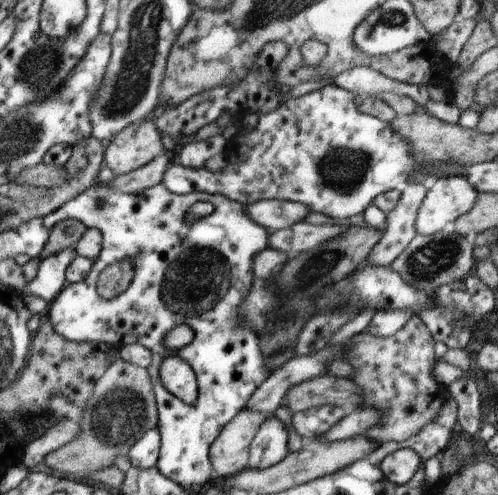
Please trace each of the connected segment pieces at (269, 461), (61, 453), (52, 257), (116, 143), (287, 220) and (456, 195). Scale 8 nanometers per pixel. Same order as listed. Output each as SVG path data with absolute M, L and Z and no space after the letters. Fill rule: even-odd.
M273 414L263 420L262 427L250 444L250 467L255 470L274 467L286 458L287 427Z
M115 357L94 384L93 395L82 405L78 425L80 432L75 438L42 459L43 464L58 476L73 474L76 479L82 479L93 472L101 472L113 465L117 456L125 456L141 436L158 426L157 401L147 369Z
M74 246L59 250L57 254L49 254L39 259L33 280L26 282L22 292L41 297L48 305L66 286L65 269L77 256Z
M150 117L136 121L104 144L103 163L114 175L133 171L163 152L160 139L160 132Z
M259 200L259 204L249 204L246 208L247 212L251 212L251 220L255 220L255 224L263 224L263 228L271 230L299 222L307 214L303 204L283 200Z
M443 176L428 186L415 217L415 232L430 235L471 210L480 194L465 176Z

